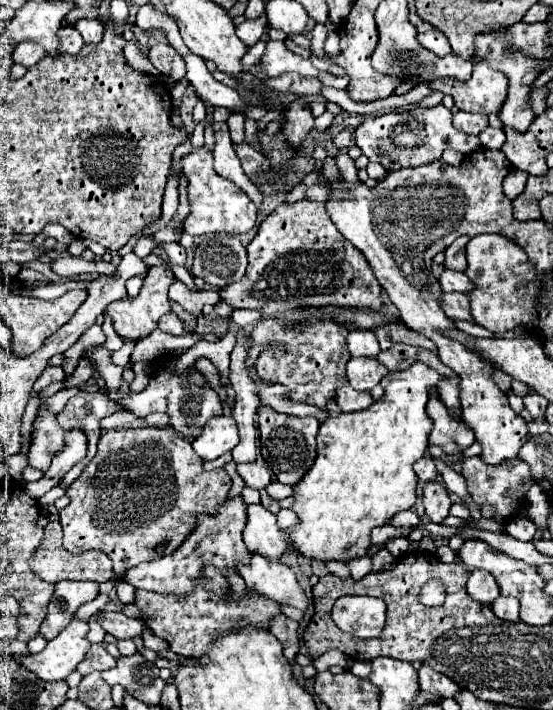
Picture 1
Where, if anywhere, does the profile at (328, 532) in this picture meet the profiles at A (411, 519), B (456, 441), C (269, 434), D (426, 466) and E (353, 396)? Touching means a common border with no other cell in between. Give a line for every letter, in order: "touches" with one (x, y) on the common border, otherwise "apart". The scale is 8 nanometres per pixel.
A: touches (397, 513)
B: touches (429, 416)
C: touches (314, 456)
D: touches (413, 469)
E: touches (358, 410)

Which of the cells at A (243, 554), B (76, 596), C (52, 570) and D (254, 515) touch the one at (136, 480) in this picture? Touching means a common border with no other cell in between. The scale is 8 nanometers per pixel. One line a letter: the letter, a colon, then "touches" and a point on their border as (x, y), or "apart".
A: touches (182, 540)
B: apart
C: touches (86, 550)
D: apart

